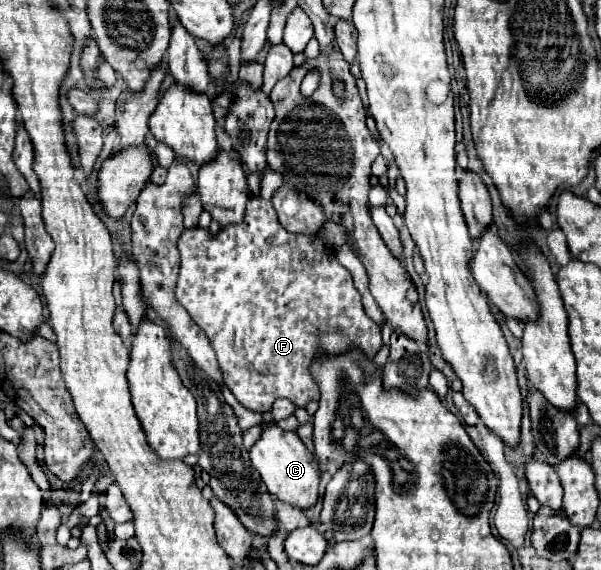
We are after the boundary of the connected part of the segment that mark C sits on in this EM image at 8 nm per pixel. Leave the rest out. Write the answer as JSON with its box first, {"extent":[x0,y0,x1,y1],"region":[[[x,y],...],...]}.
{"extent":[249,422,319,508],"region":[[[261,422],[259,426],[261,426],[261,436],[249,450],[249,456],[253,468],[259,472],[267,490],[291,506],[299,506],[299,508],[313,506],[319,498],[317,492],[319,464],[313,452],[307,450],[307,446],[301,442],[297,432],[287,432],[277,422]]]}

